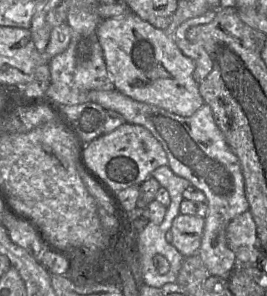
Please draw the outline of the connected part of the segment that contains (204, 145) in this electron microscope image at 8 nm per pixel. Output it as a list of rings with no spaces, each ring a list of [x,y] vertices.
[[[91,90],[88,92],[88,102],[120,113],[126,123],[146,128],[162,145],[173,173],[187,179],[205,194],[208,212],[198,255],[210,275],[228,279],[234,270],[235,254],[227,245],[226,228],[235,217],[249,210],[249,203],[240,161],[215,123],[211,107],[204,103],[192,116],[182,117],[157,106],[135,101],[117,90]]]

